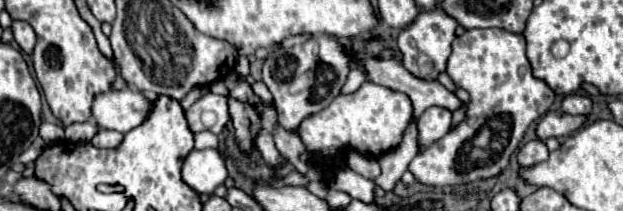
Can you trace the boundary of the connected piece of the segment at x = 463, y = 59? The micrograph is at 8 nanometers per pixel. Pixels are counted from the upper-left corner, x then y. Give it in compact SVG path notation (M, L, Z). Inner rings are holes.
M498 28L466 30L462 36L458 36L452 42L446 72L456 86L470 94L466 120L442 140L432 144L432 148L418 154L408 168L422 184L464 186L480 178L496 176L508 166L510 154L518 148L530 122L544 116L552 106L554 90L544 80L532 76L524 36ZM520 78L528 78L528 82Z

